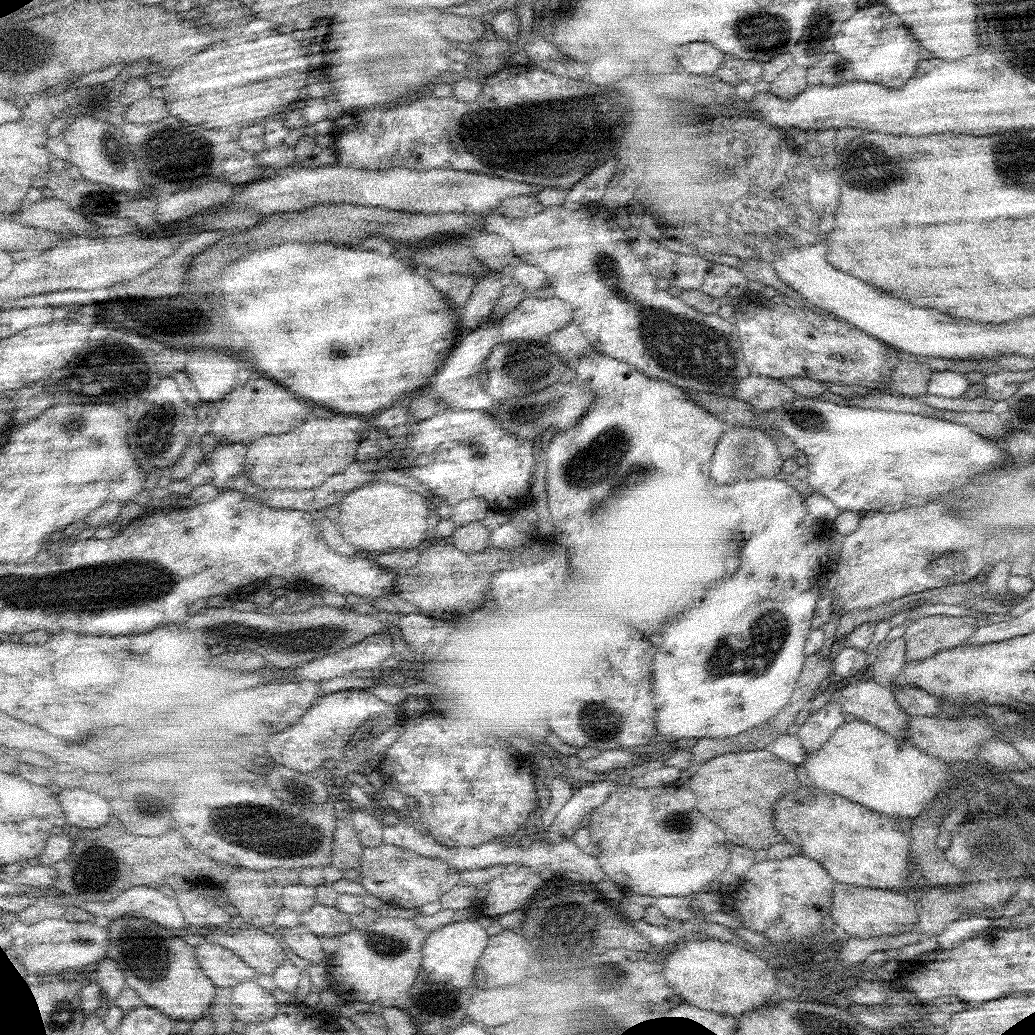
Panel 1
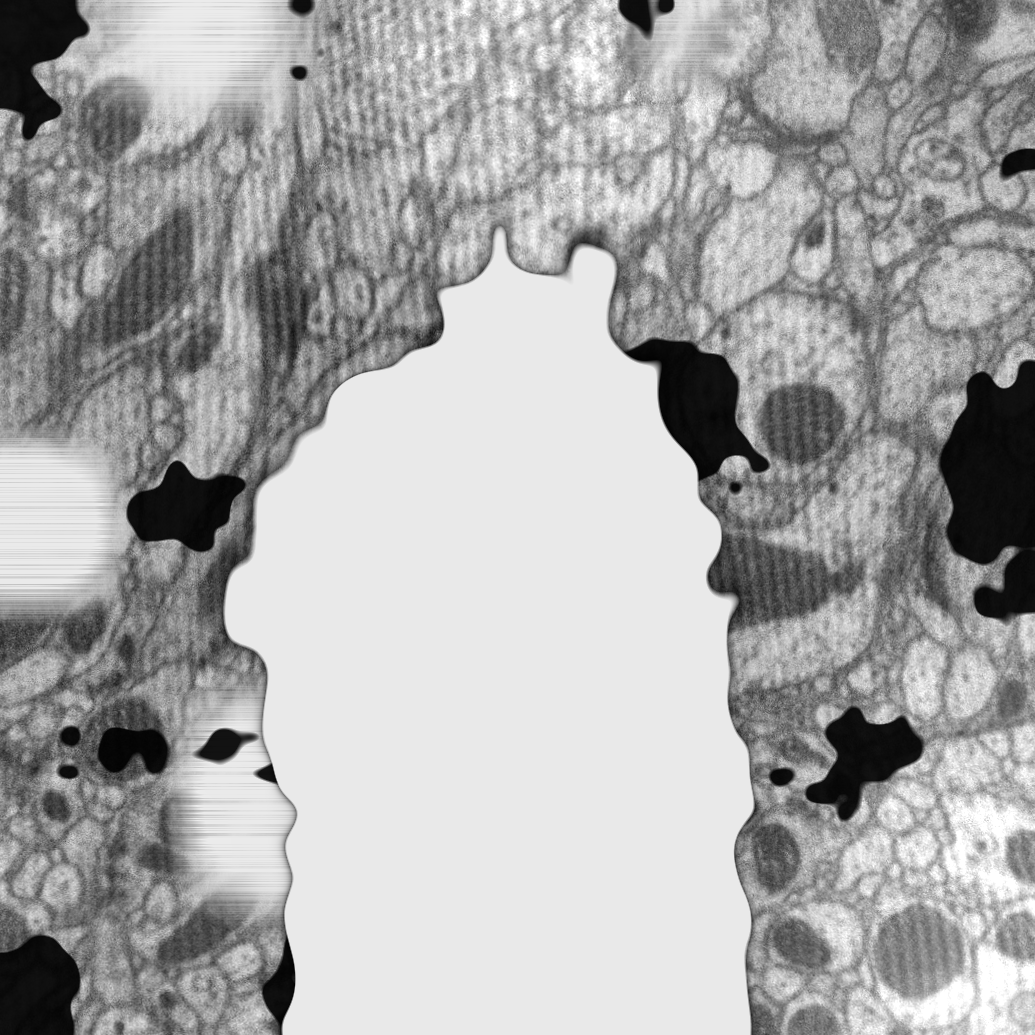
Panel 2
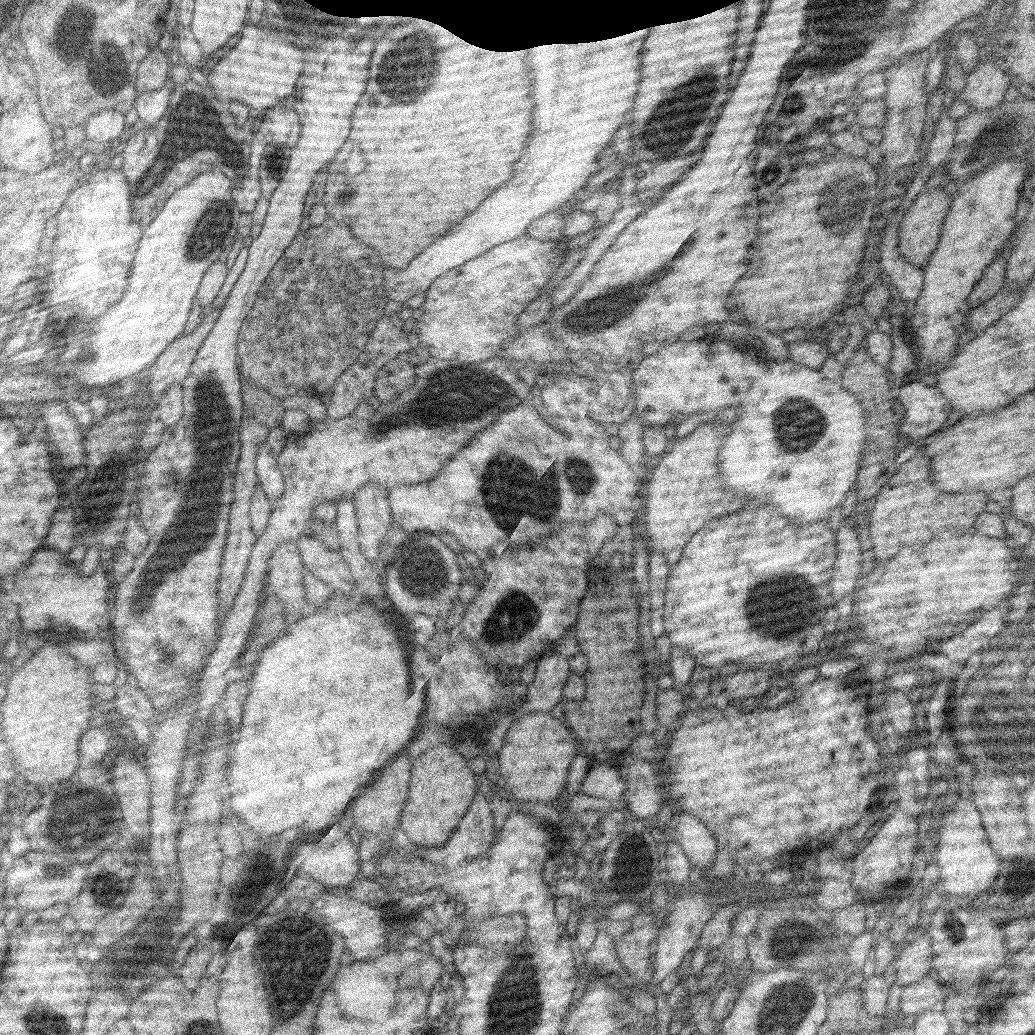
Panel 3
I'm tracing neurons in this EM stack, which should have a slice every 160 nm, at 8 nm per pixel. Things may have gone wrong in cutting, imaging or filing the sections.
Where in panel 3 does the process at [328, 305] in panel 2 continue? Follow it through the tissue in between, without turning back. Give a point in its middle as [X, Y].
[269, 471]

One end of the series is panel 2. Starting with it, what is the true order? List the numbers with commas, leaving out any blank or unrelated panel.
2, 3, 1

